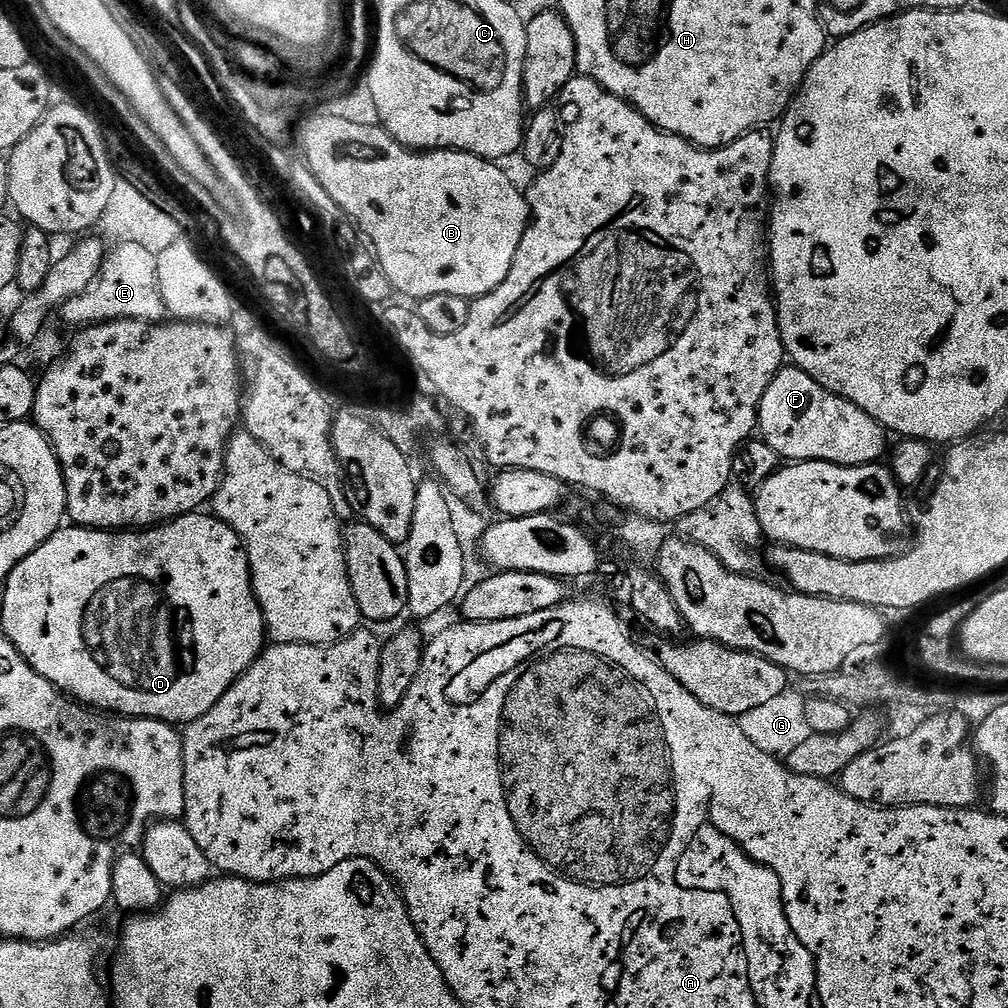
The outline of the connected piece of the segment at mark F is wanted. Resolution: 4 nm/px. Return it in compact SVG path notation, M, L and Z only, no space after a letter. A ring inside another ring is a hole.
M785 366L772 379L760 403L758 432L785 461L821 460L831 464L875 464L884 452L886 429L846 398L826 390L810 374Z

